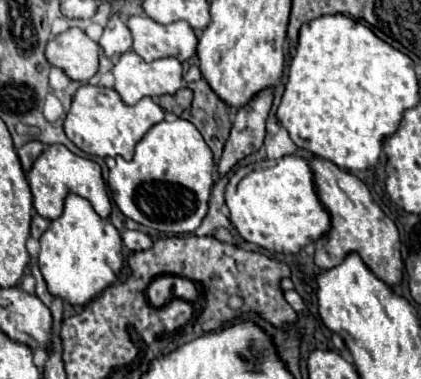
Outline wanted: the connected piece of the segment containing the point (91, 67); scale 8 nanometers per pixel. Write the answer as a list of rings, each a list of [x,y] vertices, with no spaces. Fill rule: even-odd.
[[[79,27],[53,37],[47,43],[47,59],[51,65],[63,69],[73,81],[89,81],[99,69],[99,45]]]

